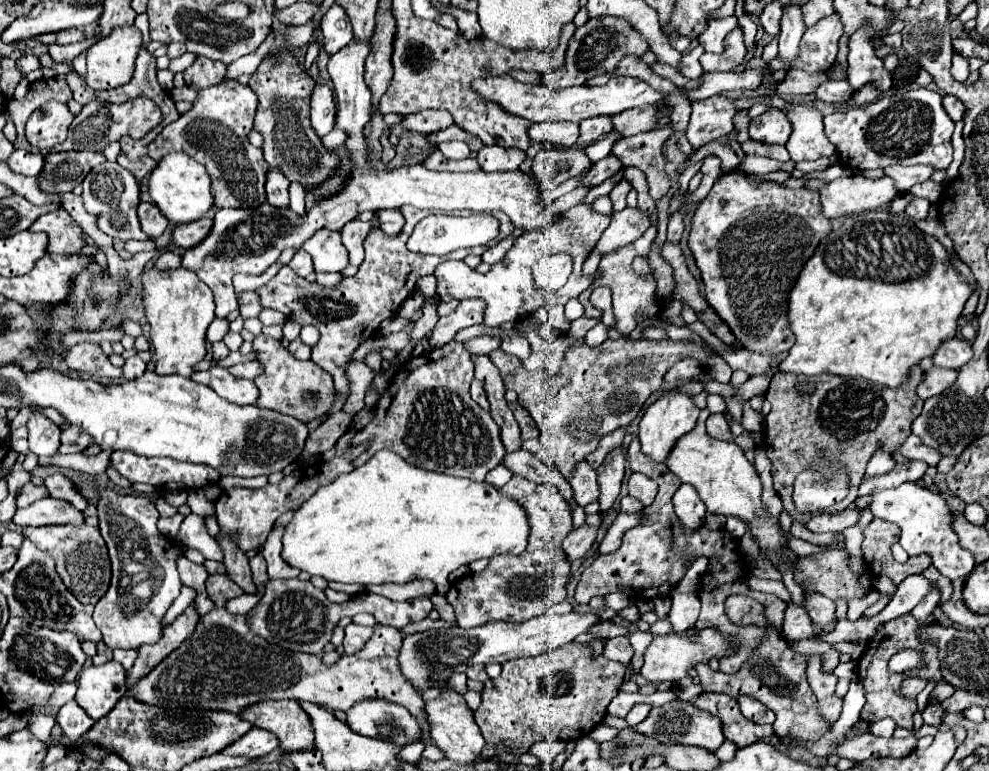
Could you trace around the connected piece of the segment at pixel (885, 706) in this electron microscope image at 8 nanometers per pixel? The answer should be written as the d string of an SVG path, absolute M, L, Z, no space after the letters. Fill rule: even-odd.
M905 614L897 620L889 620L889 622L883 622L883 624L877 626L875 636L867 642L867 648L857 662L859 682L865 686L865 700L867 700L867 704L863 706L865 708L865 722L877 722L877 720L883 720L883 718L893 718L897 726L913 730L913 714L917 712L917 702L903 696L901 684L909 676L923 676L927 682L933 680L935 684L939 684L943 680L941 670L939 670L939 660L937 660L937 646L933 646L929 642L923 642L919 638L919 630L923 626L931 626L935 622L937 622L937 618L933 614L929 618L925 618L925 622L917 622L917 618L913 618L911 614ZM903 648L923 650L925 666L921 666L919 670L913 670L913 672L907 672L907 674L891 674L889 668L887 668L887 662L895 652L899 652Z

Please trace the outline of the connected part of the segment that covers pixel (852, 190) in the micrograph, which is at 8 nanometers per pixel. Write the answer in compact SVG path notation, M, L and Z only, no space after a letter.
M863 176L837 178L827 182L819 190L825 218L875 210L879 206L887 206L893 200L893 196L895 196L895 184L887 176L877 180L869 180Z

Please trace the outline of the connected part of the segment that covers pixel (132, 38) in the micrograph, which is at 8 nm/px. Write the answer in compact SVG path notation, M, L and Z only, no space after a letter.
M135 26L115 28L111 36L95 42L87 52L87 74L85 74L87 86L91 86L93 90L111 90L127 84L135 70L135 58L139 54L139 46L141 46L141 32Z

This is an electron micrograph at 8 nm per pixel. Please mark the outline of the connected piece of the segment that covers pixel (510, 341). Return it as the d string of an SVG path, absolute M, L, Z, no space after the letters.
M509 336L509 338L503 338L501 350L525 360L529 356L529 342L523 336Z

